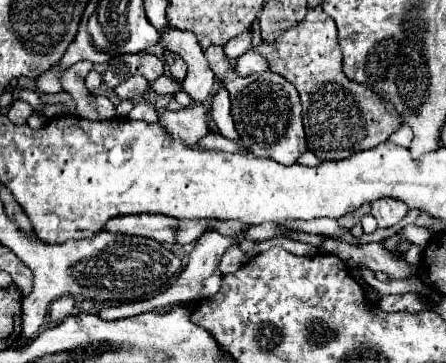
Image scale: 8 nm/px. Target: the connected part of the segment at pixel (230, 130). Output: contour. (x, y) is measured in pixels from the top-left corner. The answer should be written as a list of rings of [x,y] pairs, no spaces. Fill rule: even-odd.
[[[219,86],[217,92],[211,96],[211,120],[225,138],[229,140],[237,138],[237,130],[231,118],[231,100],[225,86]]]

